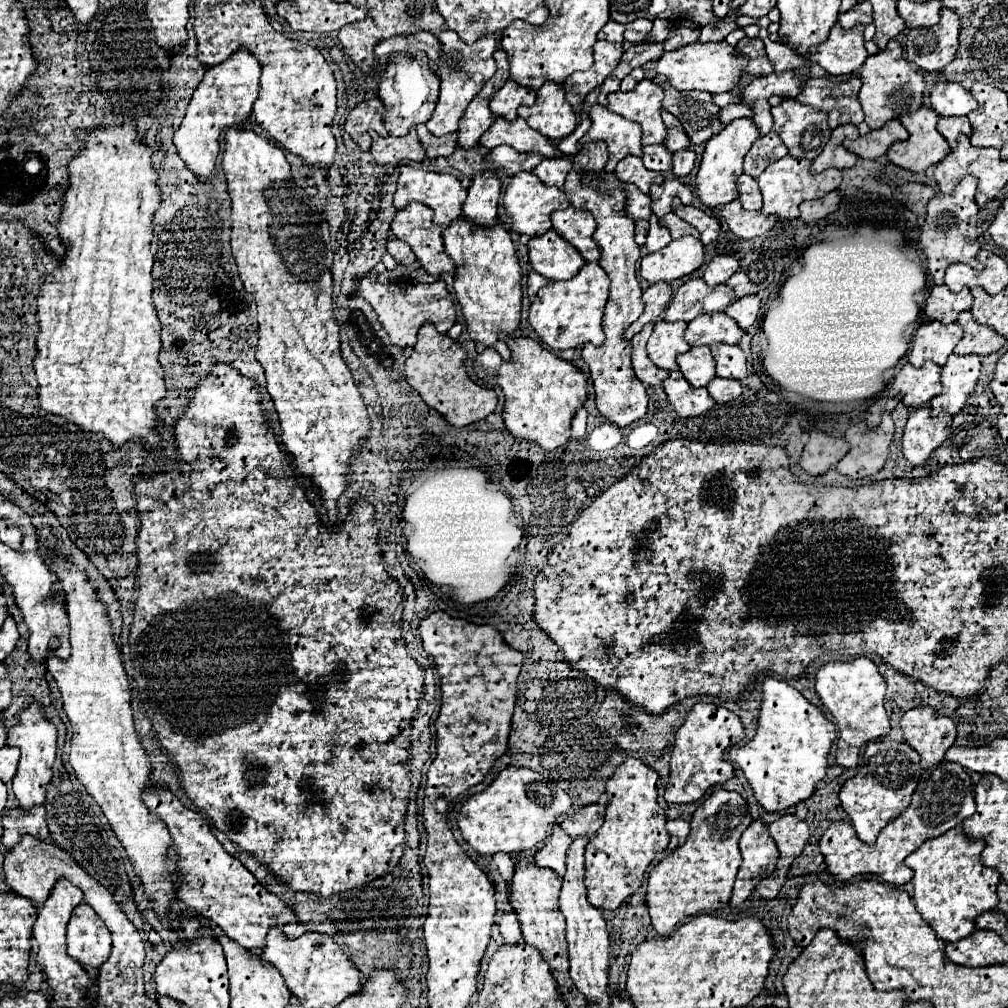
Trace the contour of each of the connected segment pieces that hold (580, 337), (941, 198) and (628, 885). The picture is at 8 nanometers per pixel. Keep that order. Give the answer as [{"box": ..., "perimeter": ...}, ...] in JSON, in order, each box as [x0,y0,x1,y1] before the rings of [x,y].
[{"box":[528,263,610,349],"perimeter":[[[586,263],[576,277],[558,283],[550,281],[542,287],[530,305],[528,321],[540,339],[552,349],[572,349],[584,343],[602,345],[606,339],[602,331],[602,317],[608,301],[608,287],[610,279],[602,267],[598,263]]]},{"box":[920,177,984,285],"perimeter":[[[964,177],[962,185],[958,185],[958,189],[952,195],[938,193],[928,203],[926,223],[922,225],[920,231],[920,247],[926,255],[928,271],[936,285],[944,285],[944,271],[954,263],[966,263],[978,271],[984,267],[976,257],[980,251],[976,235],[976,219],[978,219],[978,205],[974,201],[976,187],[978,183],[974,181],[974,177]]]},{"box":[586,757,668,909],"perimeter":[[[634,757],[618,765],[606,781],[606,817],[594,841],[586,845],[586,887],[588,901],[594,907],[616,909],[626,897],[636,893],[654,855],[668,847],[666,815],[656,801],[660,783],[660,773]]]}]

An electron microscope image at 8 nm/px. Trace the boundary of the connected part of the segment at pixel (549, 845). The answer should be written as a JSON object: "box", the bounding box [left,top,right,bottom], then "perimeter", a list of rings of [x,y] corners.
{"box":[534,827,570,877],"perimeter":[[[554,827],[552,835],[544,841],[542,849],[536,853],[534,861],[540,865],[540,867],[548,867],[548,869],[554,869],[560,877],[564,875],[566,871],[566,851],[570,847],[570,837],[566,837],[566,833],[560,829],[560,827]]]}

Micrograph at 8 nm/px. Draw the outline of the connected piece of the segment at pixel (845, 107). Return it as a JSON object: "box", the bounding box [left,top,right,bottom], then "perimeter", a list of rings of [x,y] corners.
{"box":[796,75,864,129],"perimeter":[[[856,75],[840,83],[830,81],[828,77],[812,77],[806,81],[806,87],[796,97],[796,101],[824,111],[828,115],[830,129],[836,129],[844,123],[858,125],[864,121],[864,113],[858,103],[858,91],[860,77]]]}

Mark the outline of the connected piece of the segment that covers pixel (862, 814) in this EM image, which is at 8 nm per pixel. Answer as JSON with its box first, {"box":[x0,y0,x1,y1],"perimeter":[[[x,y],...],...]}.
{"box":[840,739,920,843],"perimeter":[[[890,739],[868,743],[860,771],[840,789],[842,807],[850,815],[856,835],[864,843],[874,843],[880,829],[910,805],[910,797],[918,785],[920,773],[920,757],[910,745]]]}

